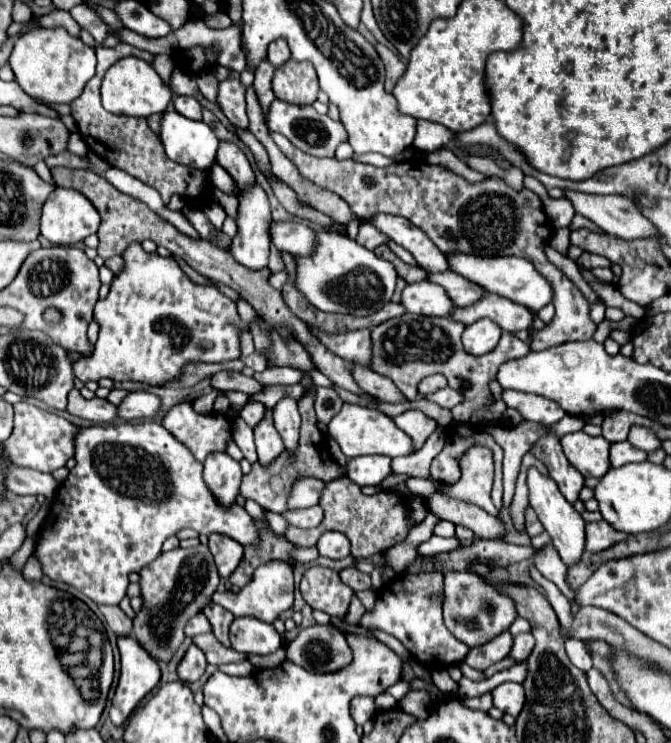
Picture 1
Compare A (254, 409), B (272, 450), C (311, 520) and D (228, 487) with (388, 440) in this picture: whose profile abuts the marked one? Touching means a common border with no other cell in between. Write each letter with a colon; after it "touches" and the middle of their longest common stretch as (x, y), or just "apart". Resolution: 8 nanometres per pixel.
A: apart
B: apart
C: apart
D: apart

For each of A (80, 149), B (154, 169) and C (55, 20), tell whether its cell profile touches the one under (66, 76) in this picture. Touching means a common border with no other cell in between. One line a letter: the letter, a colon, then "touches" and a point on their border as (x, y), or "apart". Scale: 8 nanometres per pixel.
A: apart
B: touches (90, 78)
C: touches (59, 27)

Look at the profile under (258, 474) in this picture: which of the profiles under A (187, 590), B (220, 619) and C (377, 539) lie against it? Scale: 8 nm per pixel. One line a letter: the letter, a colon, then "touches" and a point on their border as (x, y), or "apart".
A: apart
B: apart
C: touches (334, 478)

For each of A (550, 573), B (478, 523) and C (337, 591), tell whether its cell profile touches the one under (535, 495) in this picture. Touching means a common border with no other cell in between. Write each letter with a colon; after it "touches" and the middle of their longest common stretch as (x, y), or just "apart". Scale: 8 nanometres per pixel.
A: touches (559, 555)
B: apart
C: apart

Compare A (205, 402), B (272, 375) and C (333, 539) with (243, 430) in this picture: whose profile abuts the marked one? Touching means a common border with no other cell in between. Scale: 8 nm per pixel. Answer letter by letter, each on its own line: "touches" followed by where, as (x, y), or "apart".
A: apart
B: apart
C: apart

